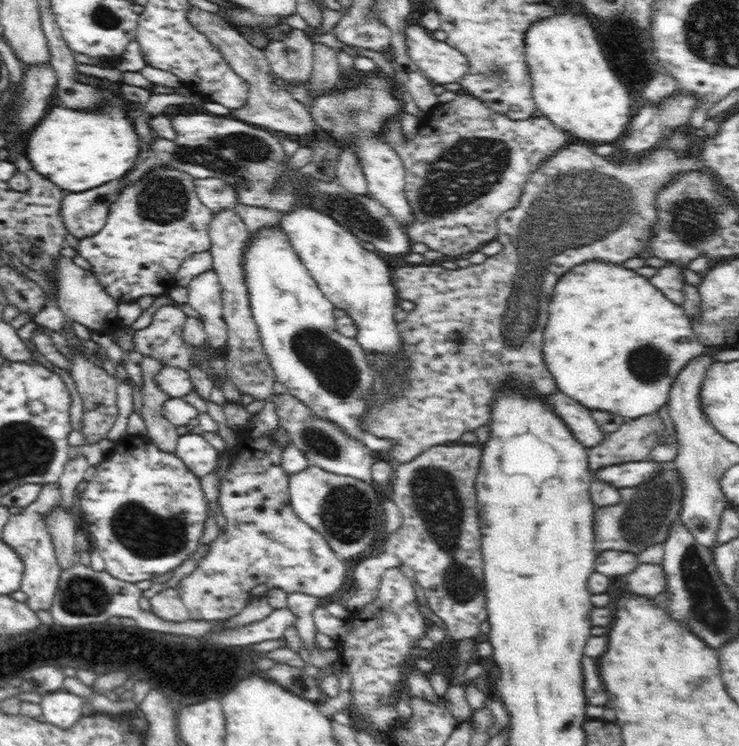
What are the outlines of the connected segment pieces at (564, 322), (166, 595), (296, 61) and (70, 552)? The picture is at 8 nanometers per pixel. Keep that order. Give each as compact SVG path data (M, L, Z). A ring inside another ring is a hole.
M592 260L592 261L582 261L581 264L578 264L574 266L574 268L568 270L568 272L564 273L558 280L557 284L554 285L553 293L550 297L550 302L548 305L548 320L543 332L543 358L546 362L547 369L550 370L551 377L554 378L557 392L566 394L567 396L570 396L570 398L574 398L574 400L578 400L578 402L582 402L584 406L588 406L590 410L593 410L593 408L598 408L598 410L605 410L610 411L611 413L618 414L619 416L622 416L628 420L634 420L638 419L645 415L650 415L652 413L657 413L658 408L662 406L662 404L668 402L670 392L672 391L672 386L674 384L674 380L678 377L678 374L686 368L686 366L689 363L692 363L694 360L697 360L698 358L701 358L701 356L704 355L714 355L714 359L718 361L718 358L716 358L716 353L713 352L713 350L710 350L709 347L704 346L701 342L698 342L698 339L696 338L694 330L692 330L691 327L691 319L686 316L686 313L684 312L684 308L682 306L678 306L676 303L673 303L660 289L657 289L653 284L652 281L648 277L644 277L644 275L638 273L636 269L628 268L626 265L622 265L620 263L618 264L610 264L608 261L598 261L598 260Z
M164 586L154 596L149 598L148 612L158 616L166 622L188 622L191 619L190 611L184 606L177 587Z
M290 27L265 46L265 57L270 68L286 84L304 84L313 71L313 42L306 33Z
M60 506L54 508L54 512L48 518L50 535L55 546L55 555L62 570L70 570L77 563L77 553L74 549L76 542L76 530L74 520L70 513L64 513Z

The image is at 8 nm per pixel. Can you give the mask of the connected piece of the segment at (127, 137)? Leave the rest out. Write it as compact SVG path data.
M114 100L114 104L110 104L102 114L88 114L88 111L95 110L86 110L86 112L76 112L76 110L72 110L69 107L62 108L53 108L52 112L48 112L46 116L41 118L41 121L36 125L36 128L33 128L28 136L24 140L24 157L28 159L27 161L30 163L30 166L38 173L41 174L44 178L47 178L54 186L60 187L62 190L66 190L68 193L77 193L84 192L85 190L95 189L97 186L102 186L102 184L110 182L111 180L120 178L122 174L126 174L126 171L133 165L133 162L136 158L138 158L138 150L140 150L139 142L140 138L138 138L138 142L136 142L136 136L134 136L134 132L132 132L132 128L130 128L130 120L126 122L124 118L122 118L122 114L120 114L120 106L124 106L124 102L122 100Z

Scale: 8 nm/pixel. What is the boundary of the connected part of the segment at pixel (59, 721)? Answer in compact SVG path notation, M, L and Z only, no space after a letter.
M64 689L46 693L40 703L41 715L46 722L67 729L78 722L84 704L91 704L90 697L79 696Z

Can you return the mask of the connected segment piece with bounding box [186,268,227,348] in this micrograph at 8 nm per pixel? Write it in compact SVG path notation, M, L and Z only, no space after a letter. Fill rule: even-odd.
M206 269L187 284L189 305L206 320L206 338L212 348L222 348L227 339L227 328L222 318L222 285L218 273Z

